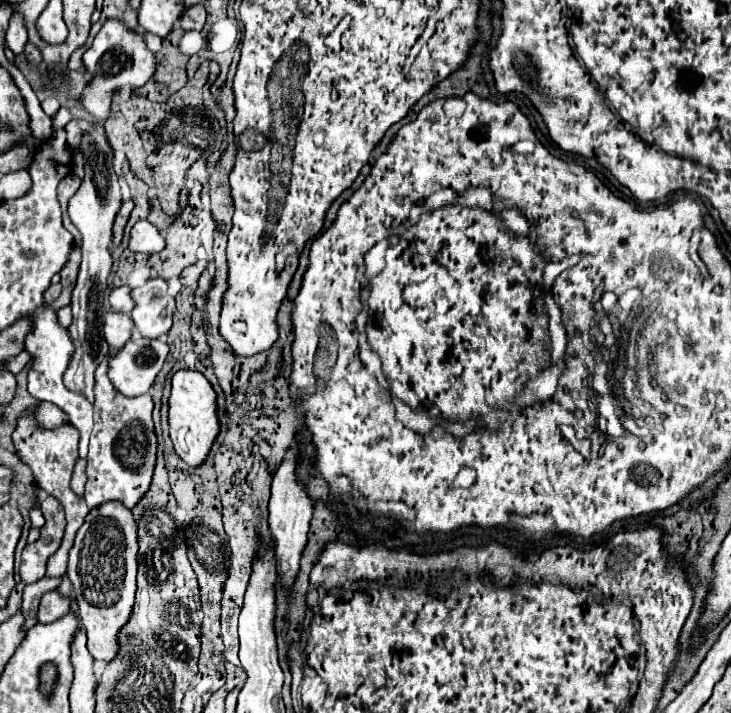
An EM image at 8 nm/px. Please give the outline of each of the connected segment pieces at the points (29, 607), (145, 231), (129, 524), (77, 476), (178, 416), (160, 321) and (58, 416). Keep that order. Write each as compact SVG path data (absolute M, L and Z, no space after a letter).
M59 577L57 579L39 579L37 583L31 583L31 585L25 585L25 591L23 591L23 631L27 631L29 627L33 627L37 623L37 605L39 605L39 599L45 591L51 591L59 585Z
M137 221L131 229L129 237L129 249L131 251L141 251L141 253L157 253L165 245L163 237L159 231L149 223L149 221Z
M107 501L91 509L75 537L75 545L69 551L67 577L73 583L73 593L79 603L79 613L87 629L87 649L97 661L107 663L117 653L117 633L127 623L135 599L135 575L137 575L135 557L137 557L137 523L133 519L133 513L125 505L119 505L119 501L111 501L111 503Z
M77 459L75 469L73 469L73 479L71 479L71 489L75 495L83 497L83 487L85 487L85 459Z
M179 369L171 379L171 397L169 397L169 435L175 445L177 455L189 465L201 465L207 457L217 433L219 421L215 415L215 391L207 377L195 369Z
M149 279L143 287L131 291L135 307L131 311L133 333L147 339L157 339L171 329L175 299L167 291L167 281Z
M43 401L35 407L35 421L37 421L37 427L41 427L41 429L55 429L55 427L69 423L67 413L63 413L63 409L59 409L57 405L51 405L47 401Z

